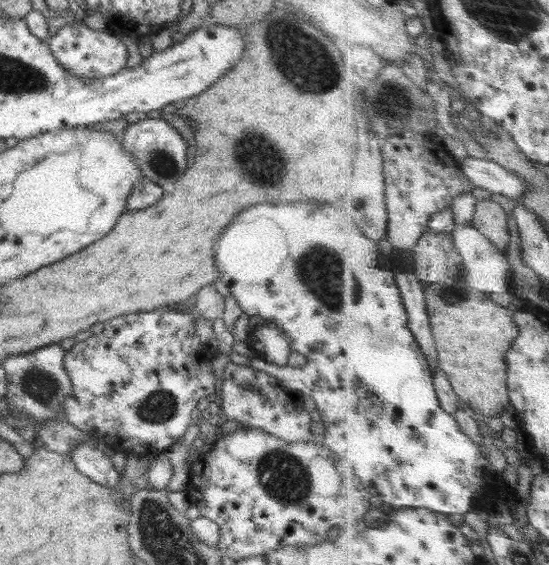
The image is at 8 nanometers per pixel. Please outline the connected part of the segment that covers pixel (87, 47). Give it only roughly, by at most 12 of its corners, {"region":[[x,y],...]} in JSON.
{"region":[[63,25],[48,40],[77,77],[125,68],[129,53],[111,30]]}

